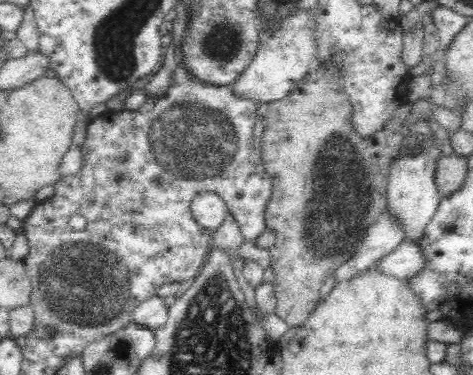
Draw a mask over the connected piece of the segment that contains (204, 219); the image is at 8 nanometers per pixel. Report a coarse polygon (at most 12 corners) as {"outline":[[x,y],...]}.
{"outline":[[210,192],[190,204],[194,219],[209,233],[228,213],[222,199]]}

